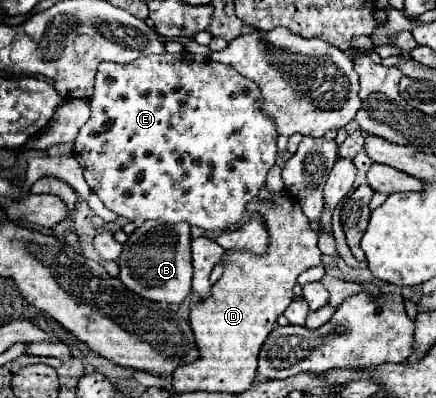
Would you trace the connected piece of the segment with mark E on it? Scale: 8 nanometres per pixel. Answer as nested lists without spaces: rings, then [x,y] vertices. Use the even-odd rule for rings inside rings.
[[[160,54],[160,56],[140,56],[138,60],[130,64],[114,64],[114,62],[102,62],[98,66],[96,74],[96,88],[90,100],[90,120],[80,128],[76,140],[74,140],[74,156],[84,168],[84,178],[92,192],[104,202],[106,208],[116,212],[118,216],[124,216],[136,224],[142,224],[144,220],[162,220],[166,224],[174,222],[190,222],[190,226],[198,226],[202,230],[224,230],[224,226],[230,226],[238,222],[244,212],[246,204],[256,198],[262,184],[266,182],[268,170],[276,162],[276,136],[274,122],[270,122],[262,112],[262,96],[256,82],[250,78],[240,76],[232,66],[218,64],[218,62],[182,62],[182,56],[174,54]]]

